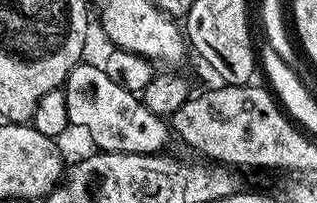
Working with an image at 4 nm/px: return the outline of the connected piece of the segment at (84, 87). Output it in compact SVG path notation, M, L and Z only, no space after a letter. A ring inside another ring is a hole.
M84 60L69 72L61 87L61 105L66 121L71 121L79 130L91 137L92 147L108 154L157 154L166 151L169 126L158 118L149 108L145 108L139 94L121 88L121 84L109 80L102 65L95 66Z

